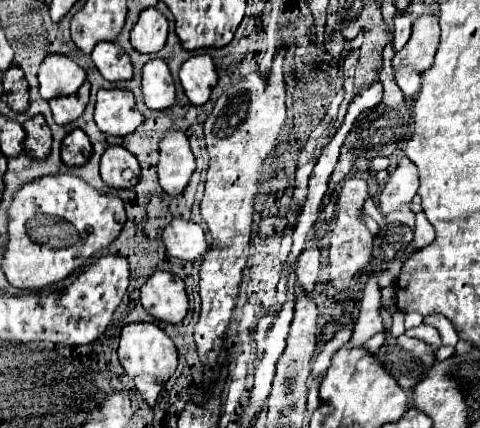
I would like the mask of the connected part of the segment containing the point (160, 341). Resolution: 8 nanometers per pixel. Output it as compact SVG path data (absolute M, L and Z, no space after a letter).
M151 322L127 324L121 330L121 342L119 342L117 354L125 374L135 382L135 388L139 390L143 400L149 406L155 406L155 400L161 388L167 384L167 380L177 368L177 348L171 342L171 338L157 324L151 324Z

